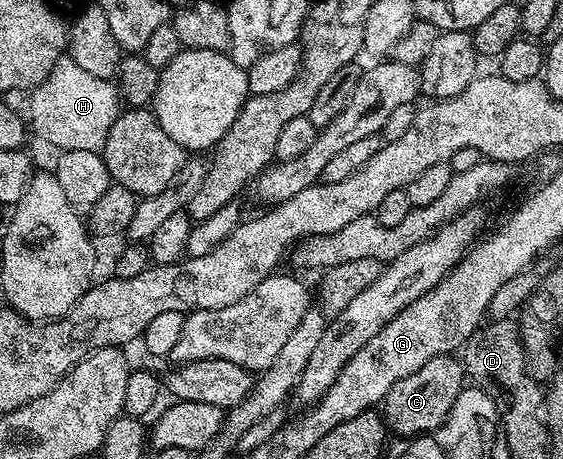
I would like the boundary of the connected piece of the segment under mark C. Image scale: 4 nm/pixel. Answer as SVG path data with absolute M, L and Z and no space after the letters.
M456 355L431 358L431 362L419 366L415 374L395 382L395 386L391 386L391 390L385 395L383 419L386 429L397 438L412 438L434 432L445 423L451 406L455 406L455 398L459 398L466 384L465 369Z

